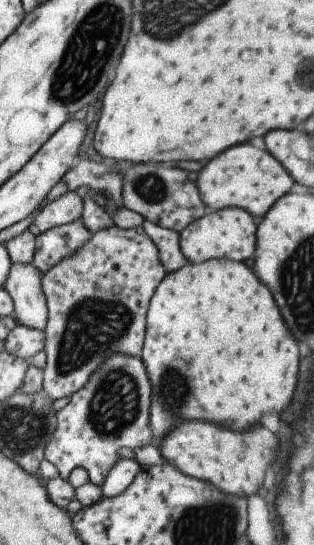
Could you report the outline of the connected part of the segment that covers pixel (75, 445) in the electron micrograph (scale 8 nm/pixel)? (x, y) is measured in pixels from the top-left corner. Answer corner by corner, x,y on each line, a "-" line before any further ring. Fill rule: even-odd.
109,355
91,374
88,382
71,395
68,404
57,411
56,430
44,449
43,457
58,470
59,479
66,480
73,469
82,467
88,474
88,482
100,488
111,466
120,459
118,449
126,447
133,450
149,445
148,407
149,382
139,357

